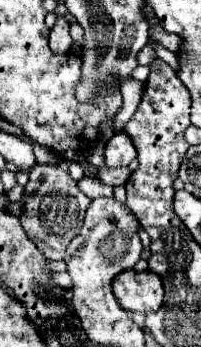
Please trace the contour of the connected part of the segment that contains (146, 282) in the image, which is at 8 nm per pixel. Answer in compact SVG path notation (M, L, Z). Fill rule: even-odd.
M127 269L113 279L111 289L119 305L129 311L149 313L163 303L163 281L151 271Z

